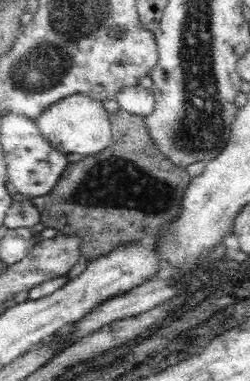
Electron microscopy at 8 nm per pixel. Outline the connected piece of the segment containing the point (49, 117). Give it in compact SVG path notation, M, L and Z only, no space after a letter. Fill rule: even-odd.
M74 94L48 105L35 122L41 134L52 147L62 153L77 153L80 156L102 152L112 141L111 123L108 111L101 102L84 94Z

